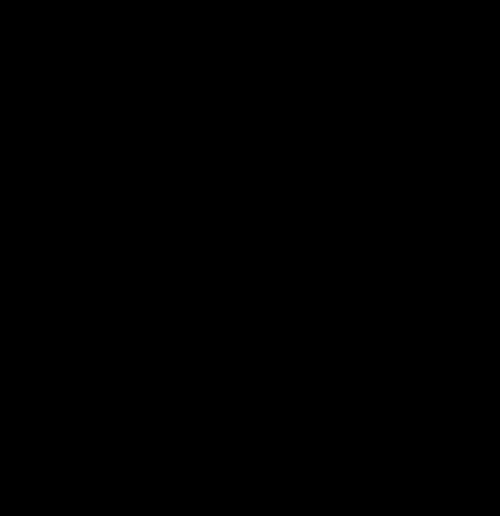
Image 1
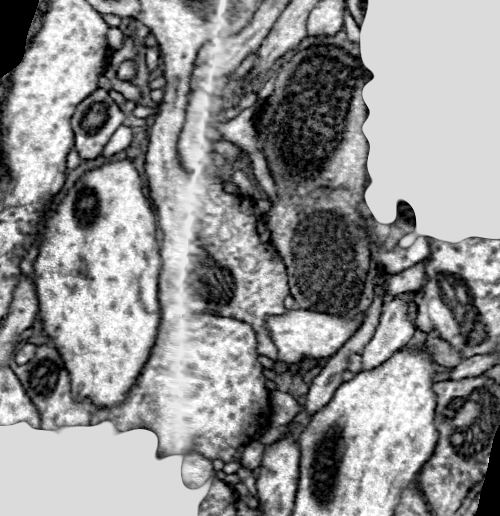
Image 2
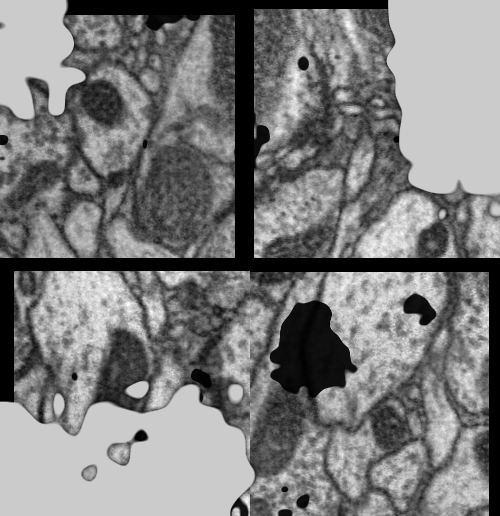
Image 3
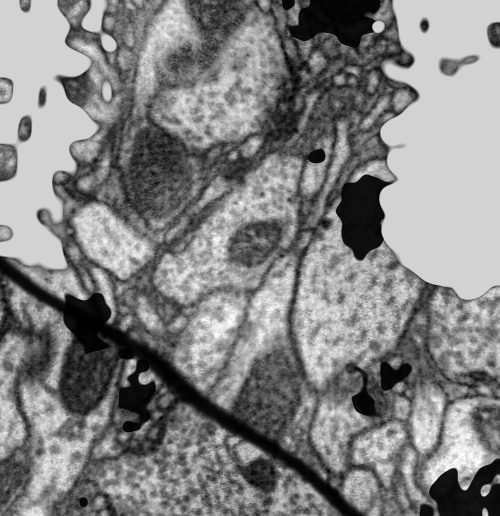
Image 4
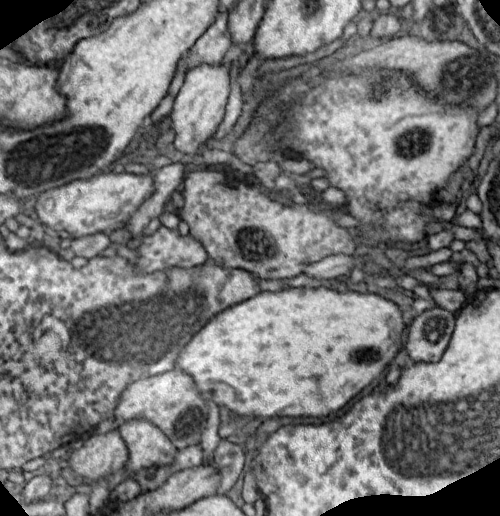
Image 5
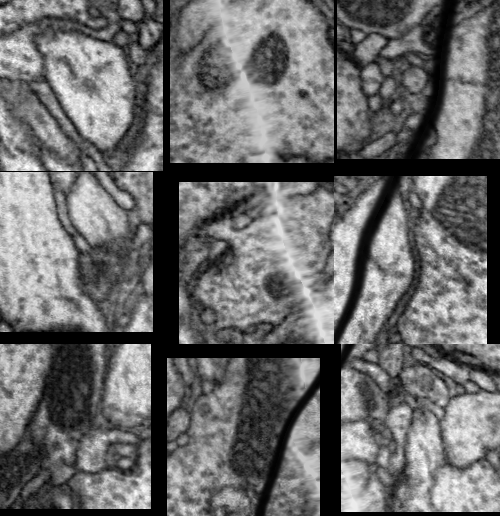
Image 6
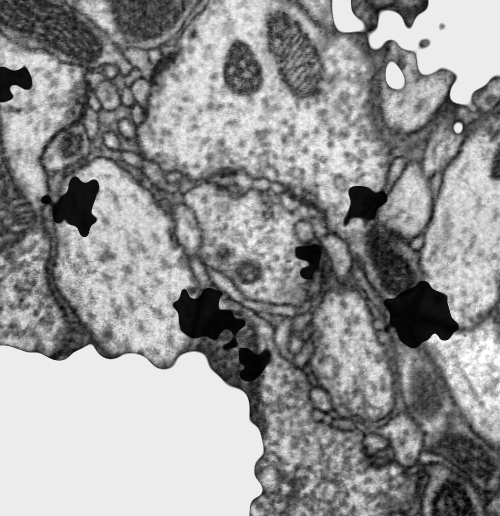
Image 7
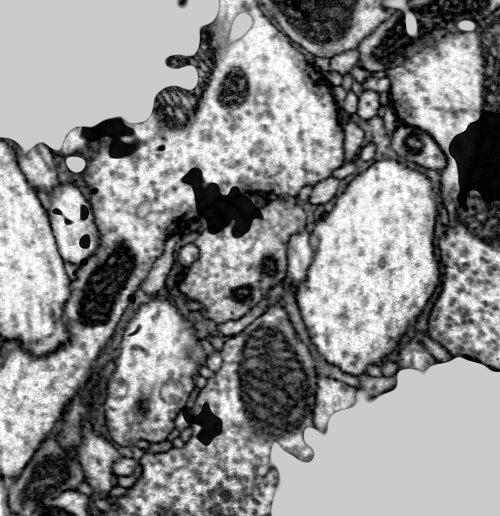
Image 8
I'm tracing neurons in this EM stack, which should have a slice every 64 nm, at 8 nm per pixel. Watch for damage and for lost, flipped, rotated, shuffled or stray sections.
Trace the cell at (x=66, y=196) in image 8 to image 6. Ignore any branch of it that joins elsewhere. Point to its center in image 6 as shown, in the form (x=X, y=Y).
(x=91, y=210)

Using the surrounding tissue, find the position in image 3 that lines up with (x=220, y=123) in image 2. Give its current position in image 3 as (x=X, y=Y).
(x=341, y=107)

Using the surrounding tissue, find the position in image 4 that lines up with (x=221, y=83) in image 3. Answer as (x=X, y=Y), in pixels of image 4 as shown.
(x=197, y=64)

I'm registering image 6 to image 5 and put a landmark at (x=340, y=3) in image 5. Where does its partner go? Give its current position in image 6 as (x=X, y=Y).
(x=109, y=66)

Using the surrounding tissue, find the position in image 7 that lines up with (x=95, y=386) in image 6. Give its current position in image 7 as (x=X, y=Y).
(x=401, y=382)

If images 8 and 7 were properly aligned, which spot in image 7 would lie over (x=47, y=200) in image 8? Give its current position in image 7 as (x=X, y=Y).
(x=437, y=168)

